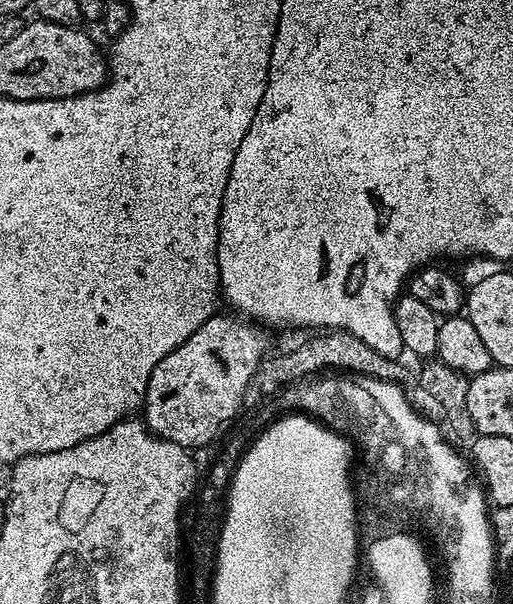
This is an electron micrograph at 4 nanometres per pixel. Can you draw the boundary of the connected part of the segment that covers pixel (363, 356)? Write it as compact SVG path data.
M327 331L322 335L308 337L311 338L304 345L297 346L292 353L283 353L280 357L271 355L260 361L257 367L259 377L255 377L255 381L250 381L251 393L264 393L266 398L270 398L274 394L274 389L282 390L288 385L294 385L296 381L310 378L312 376L310 373L315 373L318 369L327 368L343 369L339 371L347 375L376 377L382 383L394 383L404 387L412 384L413 373L402 365L402 360L377 355L377 351L369 347L369 343L361 343L357 335L342 331Z

